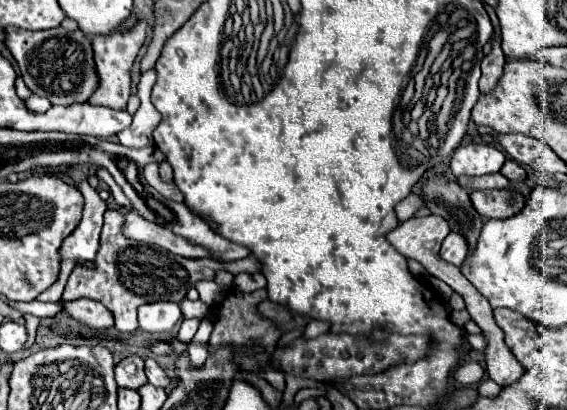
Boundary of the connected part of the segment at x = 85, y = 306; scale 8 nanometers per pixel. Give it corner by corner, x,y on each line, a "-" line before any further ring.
73,300
63,302
63,306
71,318
93,330
109,330
115,324
113,314
97,300

